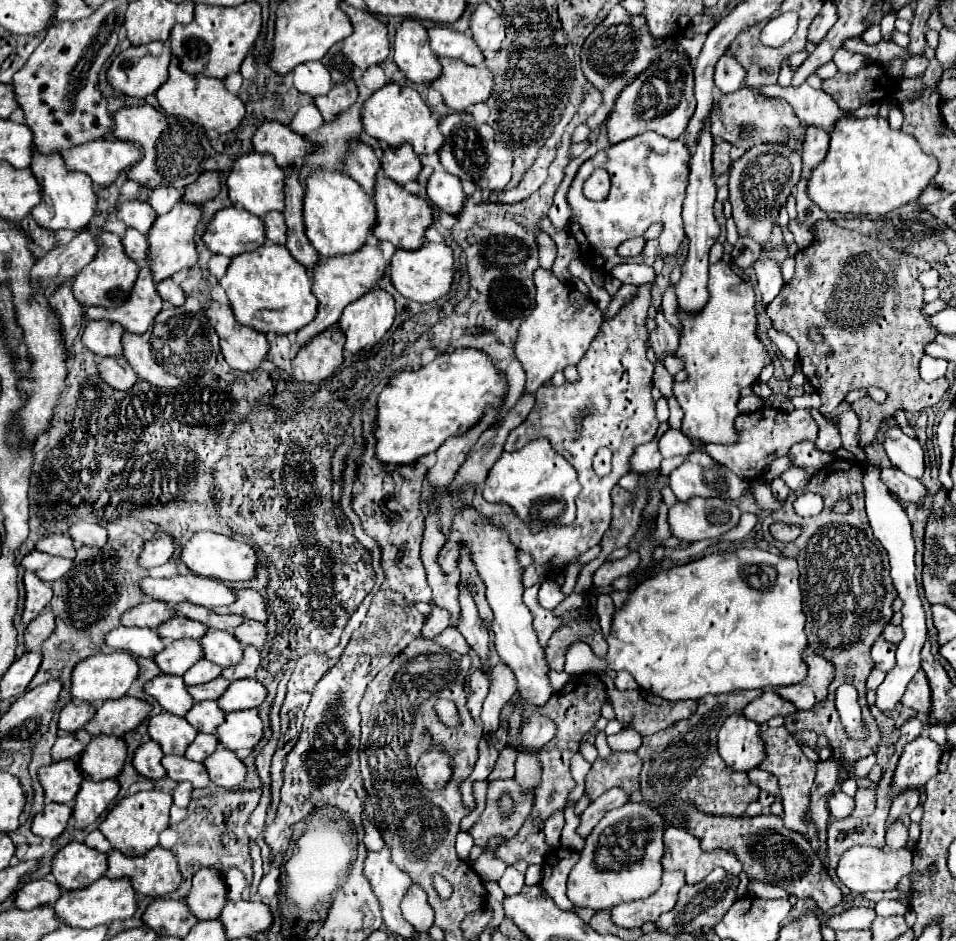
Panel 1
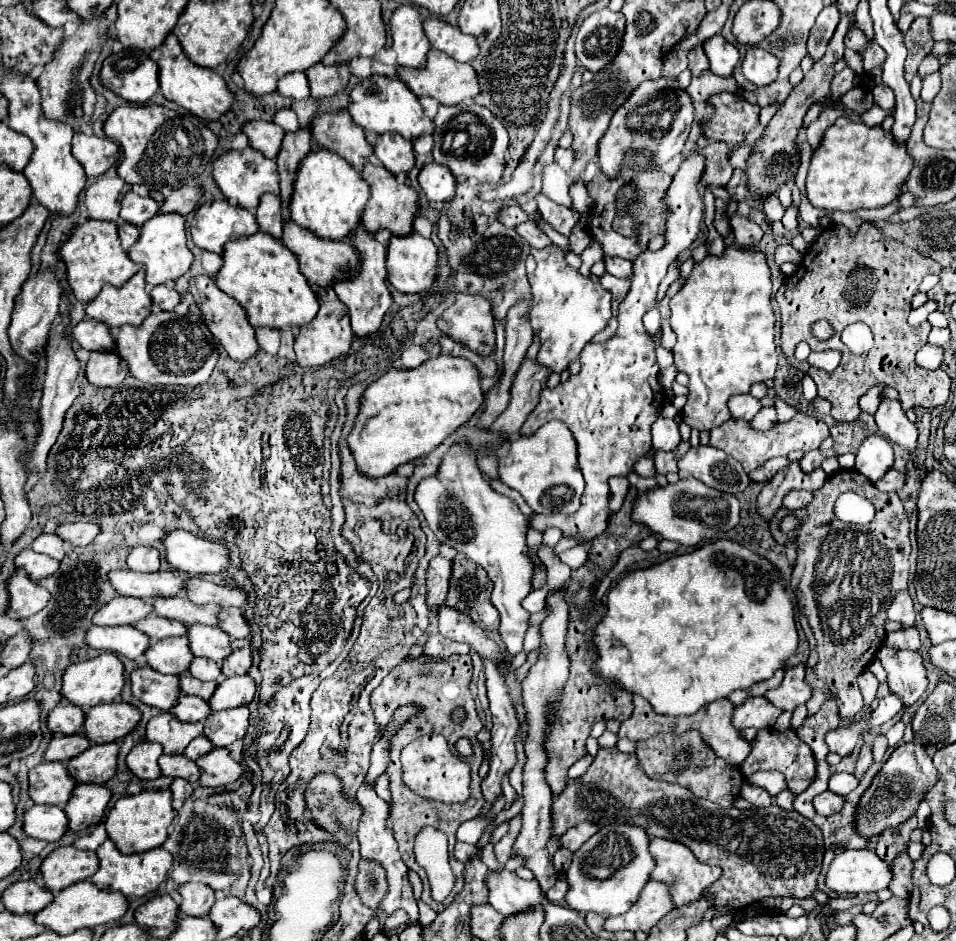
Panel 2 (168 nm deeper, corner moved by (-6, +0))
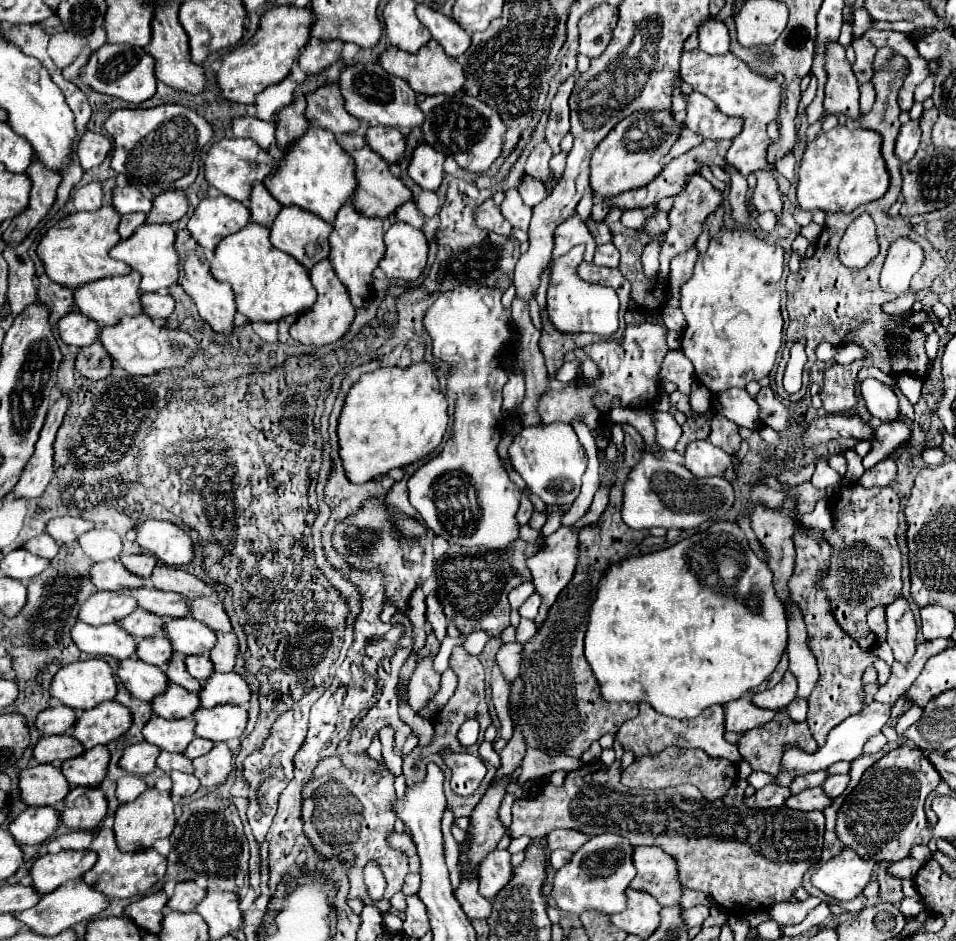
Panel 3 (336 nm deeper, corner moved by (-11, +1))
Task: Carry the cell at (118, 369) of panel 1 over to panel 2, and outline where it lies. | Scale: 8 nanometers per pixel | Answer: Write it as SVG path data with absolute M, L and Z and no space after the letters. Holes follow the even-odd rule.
M91 352L85 376L95 386L117 386L129 374L125 362L115 352Z

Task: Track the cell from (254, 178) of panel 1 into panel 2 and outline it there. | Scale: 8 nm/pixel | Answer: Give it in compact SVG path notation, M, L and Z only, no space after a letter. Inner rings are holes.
M253 148L245 150L227 150L213 162L213 178L223 196L241 208L253 212L259 204L261 194L279 194L279 174L277 174L277 162L265 158L261 152Z

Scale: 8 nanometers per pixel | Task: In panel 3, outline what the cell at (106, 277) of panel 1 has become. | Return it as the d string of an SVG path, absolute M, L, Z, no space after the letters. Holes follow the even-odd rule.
M100 207L94 213L72 213L60 223L56 223L38 245L38 255L44 261L46 275L54 283L60 283L70 289L78 289L86 283L104 277L130 273L132 269L126 263L116 261L108 255L108 251L122 241L118 235L118 223L120 223L120 215L118 211L114 211L114 207Z

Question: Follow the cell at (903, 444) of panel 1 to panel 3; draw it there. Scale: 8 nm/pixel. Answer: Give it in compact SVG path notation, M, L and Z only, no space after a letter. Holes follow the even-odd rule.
M866 379L866 381L862 381L860 391L862 391L862 399L866 401L868 411L874 417L878 417L880 421L902 419L902 421L910 423L910 419L906 419L900 413L900 405L898 405L896 393L888 385L884 385L882 381L878 381L878 379Z

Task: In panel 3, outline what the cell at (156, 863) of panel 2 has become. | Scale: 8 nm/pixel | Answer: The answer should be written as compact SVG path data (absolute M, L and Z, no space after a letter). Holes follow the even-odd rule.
M100 829L90 845L92 851L98 853L98 861L96 865L84 875L84 881L108 895L110 899L124 899L124 897L140 897L146 891L150 891L166 873L166 857L162 857L156 849L146 849L146 851L138 851L138 853L122 853L116 847L114 841L114 831L112 829Z

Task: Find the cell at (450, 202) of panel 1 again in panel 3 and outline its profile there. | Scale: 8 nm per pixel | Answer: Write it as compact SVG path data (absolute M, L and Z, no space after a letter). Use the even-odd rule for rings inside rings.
M420 145L414 149L408 173L410 177L428 191L438 191L444 179L444 155L430 145Z

